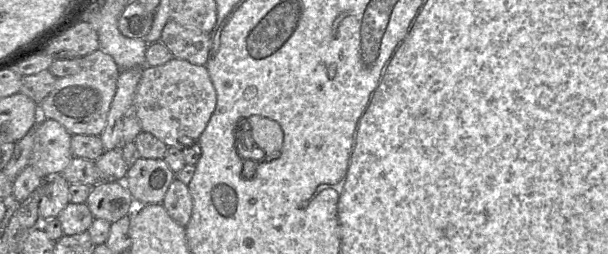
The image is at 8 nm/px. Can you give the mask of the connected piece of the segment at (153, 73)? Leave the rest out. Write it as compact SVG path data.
M177 58L160 66L145 66L133 100L142 130L153 134L168 147L180 150L191 147L198 142L216 108L216 104L216 90L206 65L195 65L187 60Z

